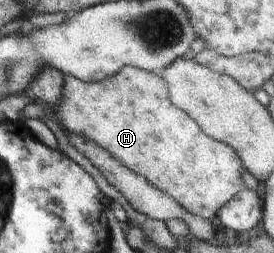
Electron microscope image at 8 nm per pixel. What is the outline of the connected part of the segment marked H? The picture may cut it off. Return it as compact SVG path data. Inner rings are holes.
M122 65L118 73L104 81L80 82L70 73L63 74L64 87L60 103L54 107L53 114L64 132L74 137L84 137L91 144L98 145L106 153L110 153L122 167L130 169L132 173L140 176L144 181L149 181L154 189L172 197L174 203L188 213L200 219L212 219L219 214L219 210L245 189L242 175L246 171L238 155L226 143L211 139L198 129L194 119L190 119L184 111L174 107L168 97L166 83L154 73L130 66Z

